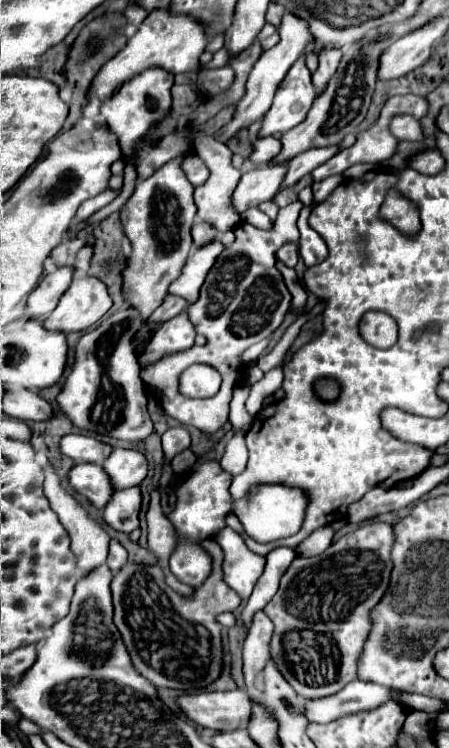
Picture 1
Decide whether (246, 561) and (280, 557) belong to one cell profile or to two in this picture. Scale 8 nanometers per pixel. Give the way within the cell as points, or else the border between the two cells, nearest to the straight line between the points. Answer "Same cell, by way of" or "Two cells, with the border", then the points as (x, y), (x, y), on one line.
Two cells, with the border (247, 601), (259, 576), (263, 573), (266, 557)

